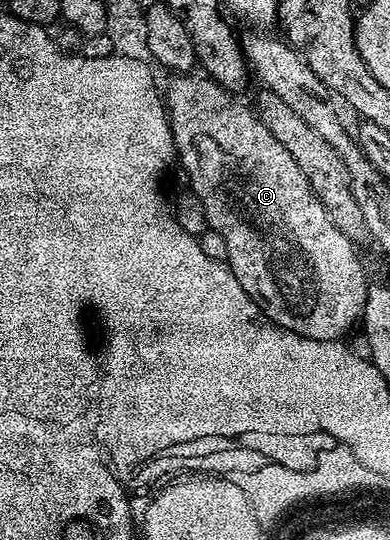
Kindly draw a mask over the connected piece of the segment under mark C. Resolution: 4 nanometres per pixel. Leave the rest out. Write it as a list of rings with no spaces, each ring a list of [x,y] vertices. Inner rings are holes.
[[[174,75],[169,78],[171,81],[164,85],[166,116],[170,119],[170,130],[174,136],[177,160],[179,162],[182,160],[182,165],[186,168],[187,175],[190,176],[190,185],[194,188],[191,189],[193,196],[198,197],[204,207],[207,226],[224,235],[224,240],[227,243],[226,261],[236,275],[240,287],[244,287],[244,291],[248,291],[250,298],[258,304],[260,311],[264,311],[264,315],[268,315],[268,319],[272,319],[272,323],[292,331],[296,335],[304,335],[308,339],[320,339],[321,341],[336,341],[345,338],[344,335],[349,331],[350,324],[353,321],[355,324],[361,318],[362,309],[366,305],[366,290],[368,288],[366,273],[362,270],[362,261],[358,258],[357,251],[354,250],[357,249],[355,242],[340,235],[336,223],[332,223],[332,219],[328,219],[328,211],[324,211],[324,203],[320,203],[320,199],[316,199],[312,187],[308,187],[308,179],[304,179],[304,171],[300,171],[296,159],[292,159],[292,155],[288,151],[284,151],[280,139],[276,139],[276,135],[272,135],[272,131],[268,131],[268,127],[264,127],[257,112],[251,106],[249,109],[248,106],[241,105],[234,98],[237,96],[233,92],[223,89],[209,77],[194,76]]]

